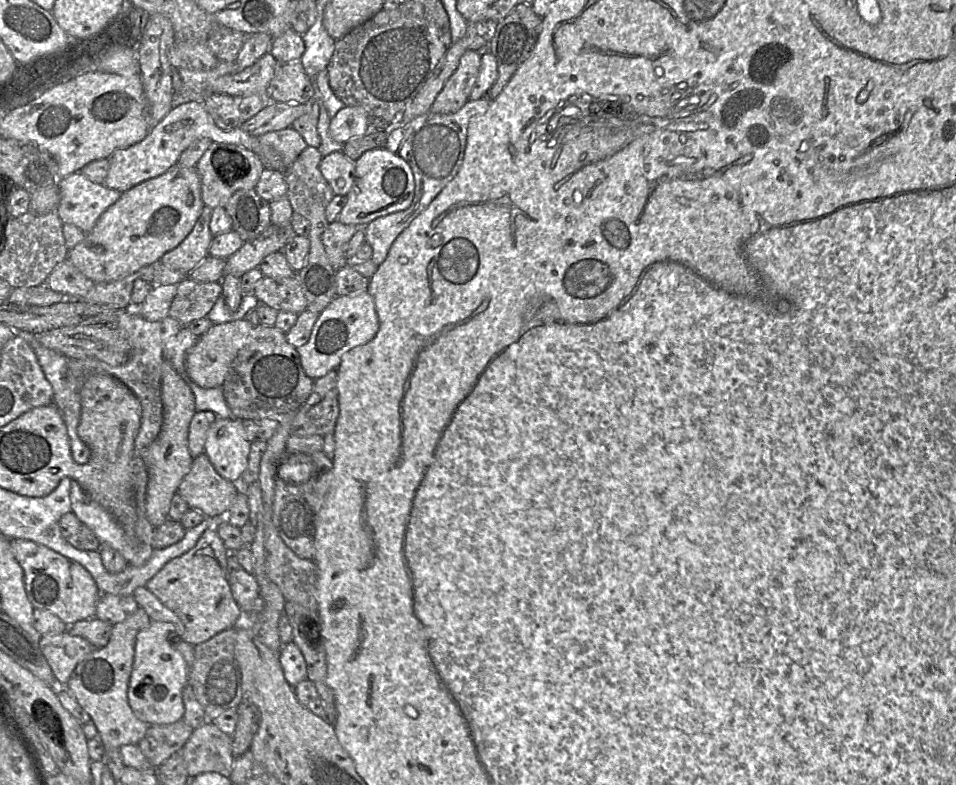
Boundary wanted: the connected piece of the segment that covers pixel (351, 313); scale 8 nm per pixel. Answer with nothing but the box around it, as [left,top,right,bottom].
[296,290,379,380]

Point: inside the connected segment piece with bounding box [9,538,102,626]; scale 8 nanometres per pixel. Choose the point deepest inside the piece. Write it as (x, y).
(53, 582)

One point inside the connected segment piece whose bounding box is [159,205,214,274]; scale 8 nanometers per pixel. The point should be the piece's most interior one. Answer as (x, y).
(194, 248)

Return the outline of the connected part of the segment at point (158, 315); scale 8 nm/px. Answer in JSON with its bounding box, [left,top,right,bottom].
[134,285,177,322]

